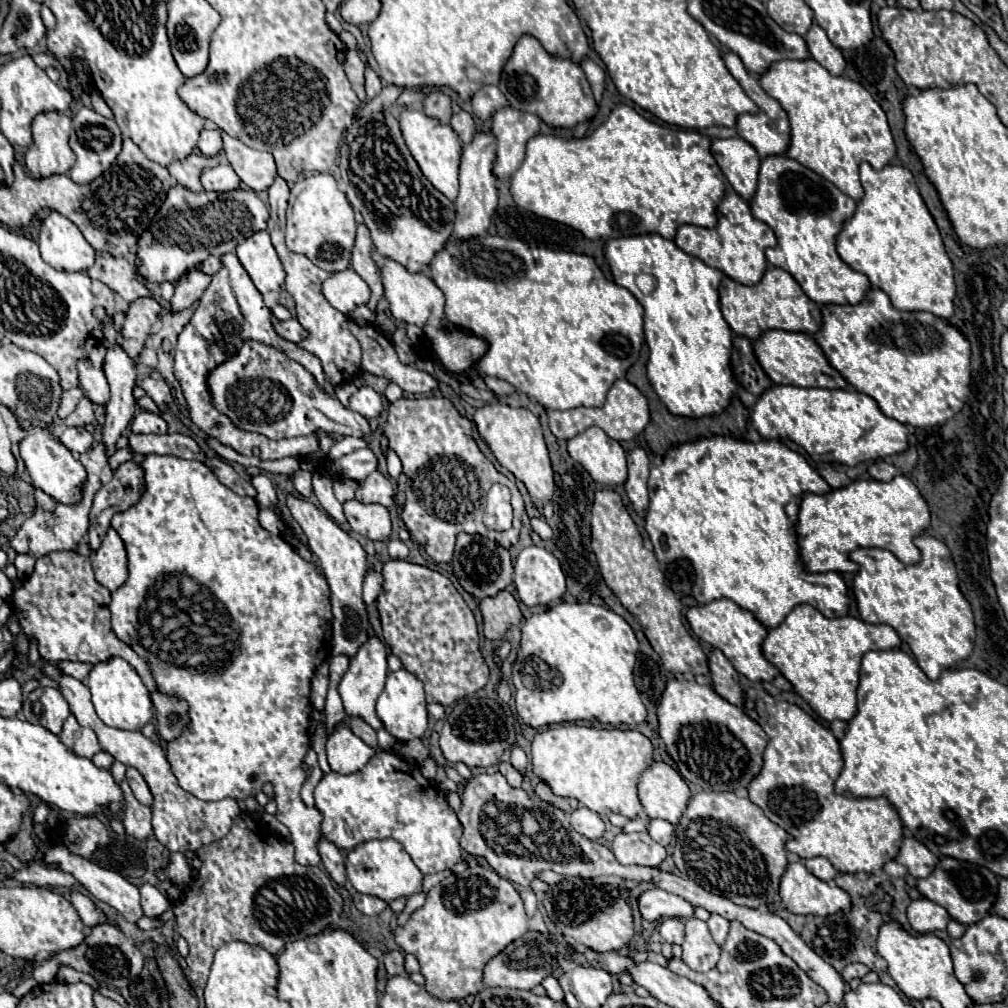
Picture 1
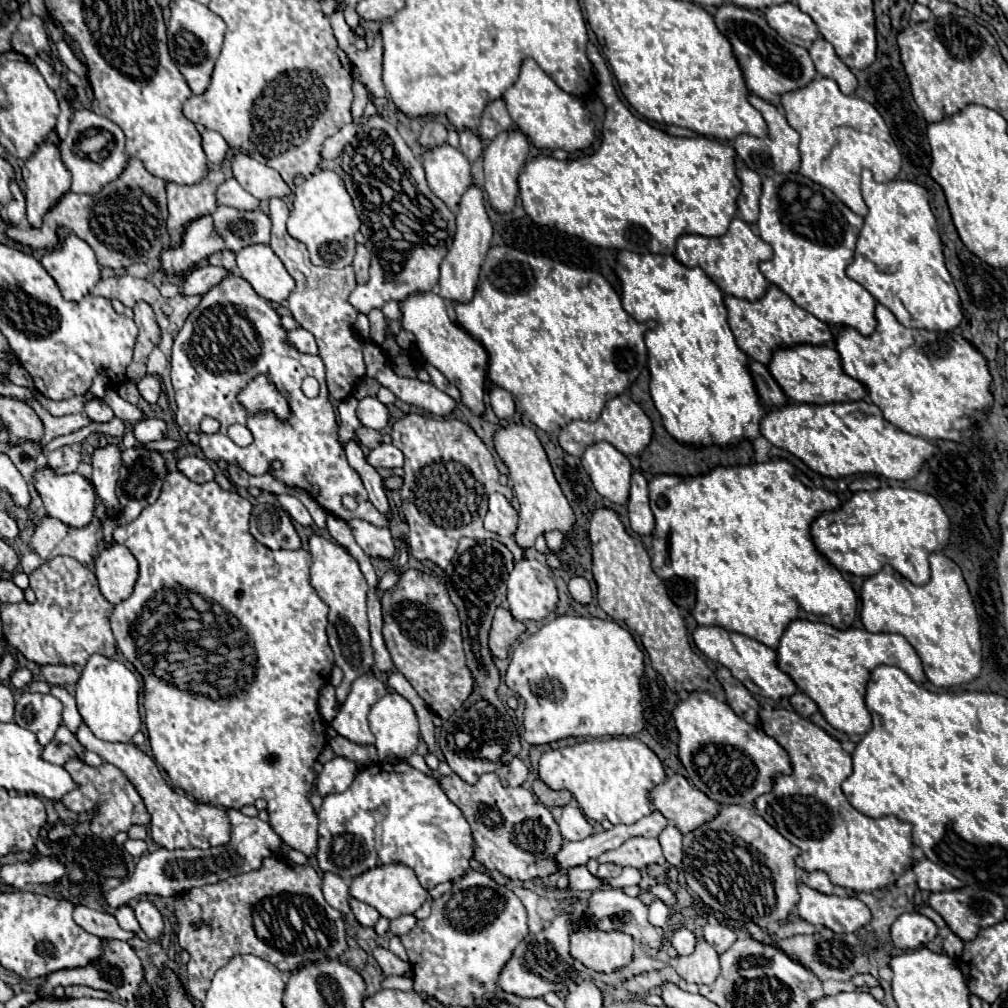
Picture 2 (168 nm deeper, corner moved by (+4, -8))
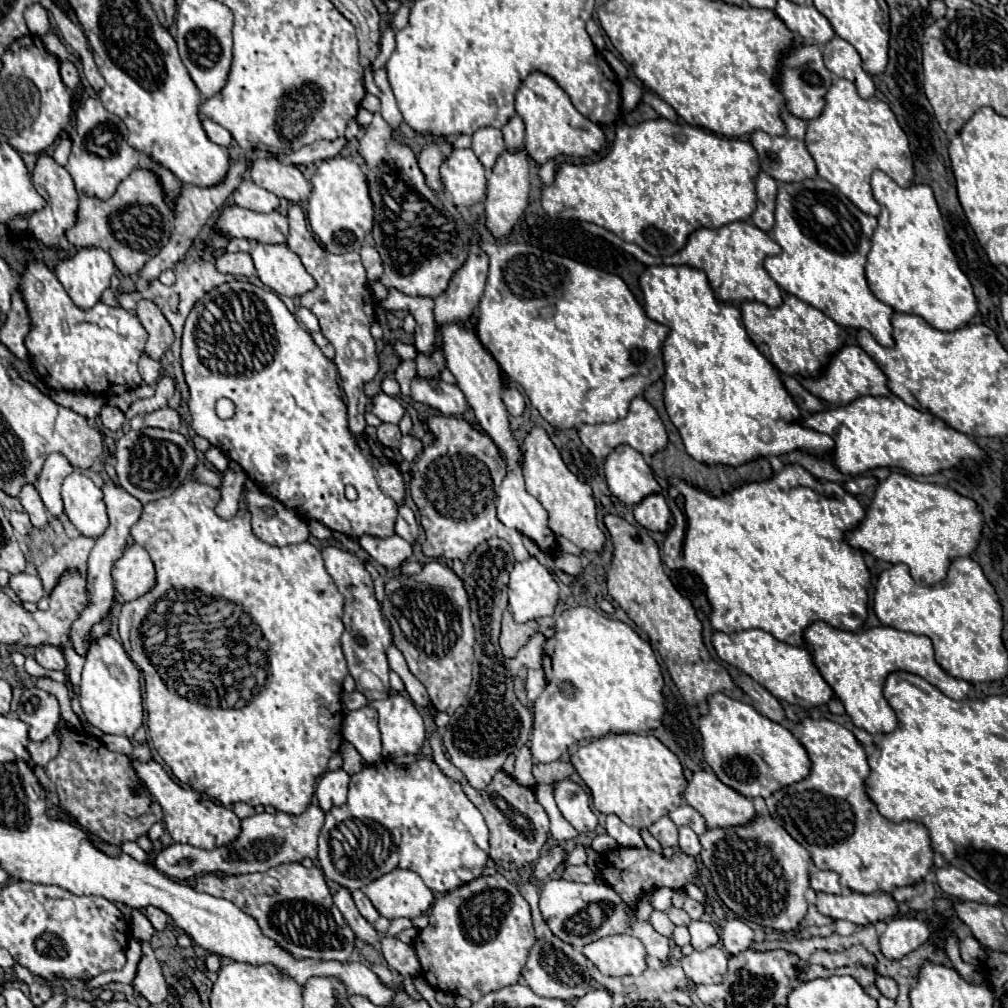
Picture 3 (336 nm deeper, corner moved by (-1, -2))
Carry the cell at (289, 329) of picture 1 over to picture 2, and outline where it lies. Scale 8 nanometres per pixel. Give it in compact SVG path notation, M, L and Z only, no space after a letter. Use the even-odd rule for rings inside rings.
M293 329L287 333L289 341L293 347L297 347L301 353L309 353L309 355L317 355L317 343L315 337L307 331L307 329Z

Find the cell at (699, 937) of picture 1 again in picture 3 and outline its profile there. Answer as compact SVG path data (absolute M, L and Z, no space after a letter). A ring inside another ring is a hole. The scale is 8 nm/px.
M720 945L682 957L682 969L694 983L720 983L726 973L726 953Z

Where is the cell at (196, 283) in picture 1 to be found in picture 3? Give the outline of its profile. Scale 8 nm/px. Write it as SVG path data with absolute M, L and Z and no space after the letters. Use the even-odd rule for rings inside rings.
M224 253L224 255L216 257L214 265L218 267L218 271L234 275L234 277L240 277L240 275L248 277L248 275L256 273L252 257L248 253Z

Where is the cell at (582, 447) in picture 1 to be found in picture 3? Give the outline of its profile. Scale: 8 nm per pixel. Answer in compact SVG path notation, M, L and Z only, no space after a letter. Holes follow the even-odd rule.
M628 445L612 449L604 461L604 473L610 493L626 505L636 505L646 495L660 491L660 485L656 483L644 457Z

